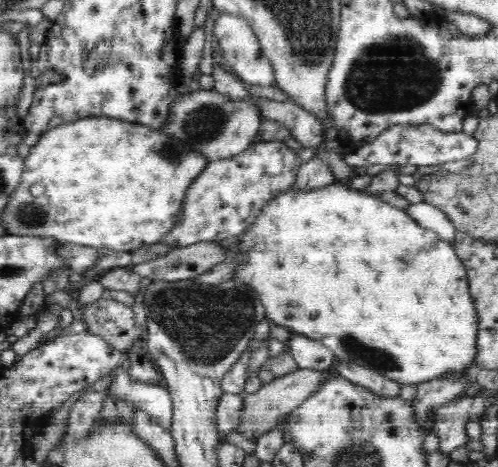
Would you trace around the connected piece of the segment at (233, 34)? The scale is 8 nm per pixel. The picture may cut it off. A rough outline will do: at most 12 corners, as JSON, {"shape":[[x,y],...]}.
{"shape":[[222,12],[214,37],[248,85],[274,86],[274,69],[248,21]]}

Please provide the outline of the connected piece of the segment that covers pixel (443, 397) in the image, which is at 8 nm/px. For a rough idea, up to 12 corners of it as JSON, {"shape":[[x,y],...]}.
{"shape":[[477,363],[416,384],[414,425],[431,434],[435,414],[464,396]]}

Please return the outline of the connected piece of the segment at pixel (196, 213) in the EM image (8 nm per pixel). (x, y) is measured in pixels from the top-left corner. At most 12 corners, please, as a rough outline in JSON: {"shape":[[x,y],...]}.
{"shape":[[284,141],[205,165],[169,248],[238,236],[302,166]]}

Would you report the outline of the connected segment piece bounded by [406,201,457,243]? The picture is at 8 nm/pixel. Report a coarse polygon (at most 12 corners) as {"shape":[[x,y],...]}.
{"shape":[[411,203],[406,213],[420,226],[453,242],[452,221],[436,206]]}

